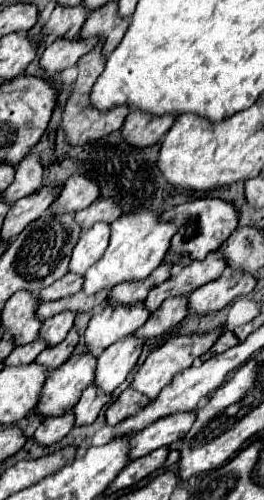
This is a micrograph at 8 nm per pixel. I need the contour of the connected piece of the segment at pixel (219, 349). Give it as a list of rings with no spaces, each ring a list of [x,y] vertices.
[[[223,331],[223,335],[215,341],[215,345],[209,349],[209,353],[205,353],[201,359],[205,361],[205,359],[209,359],[211,355],[217,355],[217,353],[223,353],[223,351],[227,351],[227,349],[231,349],[231,347],[235,347],[237,345],[237,337],[231,333],[231,331]]]

